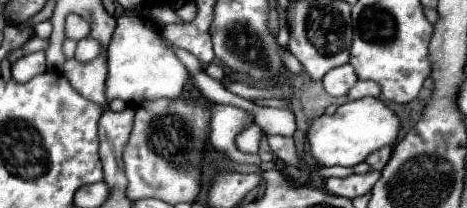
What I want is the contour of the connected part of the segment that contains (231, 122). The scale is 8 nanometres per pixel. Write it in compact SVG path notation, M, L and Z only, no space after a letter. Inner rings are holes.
M213 104L211 106L211 146L221 150L231 162L259 166L261 158L255 154L243 154L235 146L235 136L251 124L251 118L245 110L235 106Z

